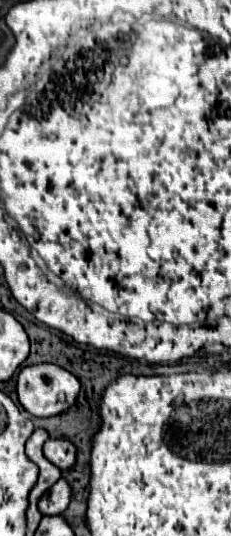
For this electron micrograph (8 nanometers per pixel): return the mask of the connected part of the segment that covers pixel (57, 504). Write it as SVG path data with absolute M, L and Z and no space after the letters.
M60 479L52 485L44 497L38 501L38 509L42 515L60 515L70 503L70 485L66 479Z

